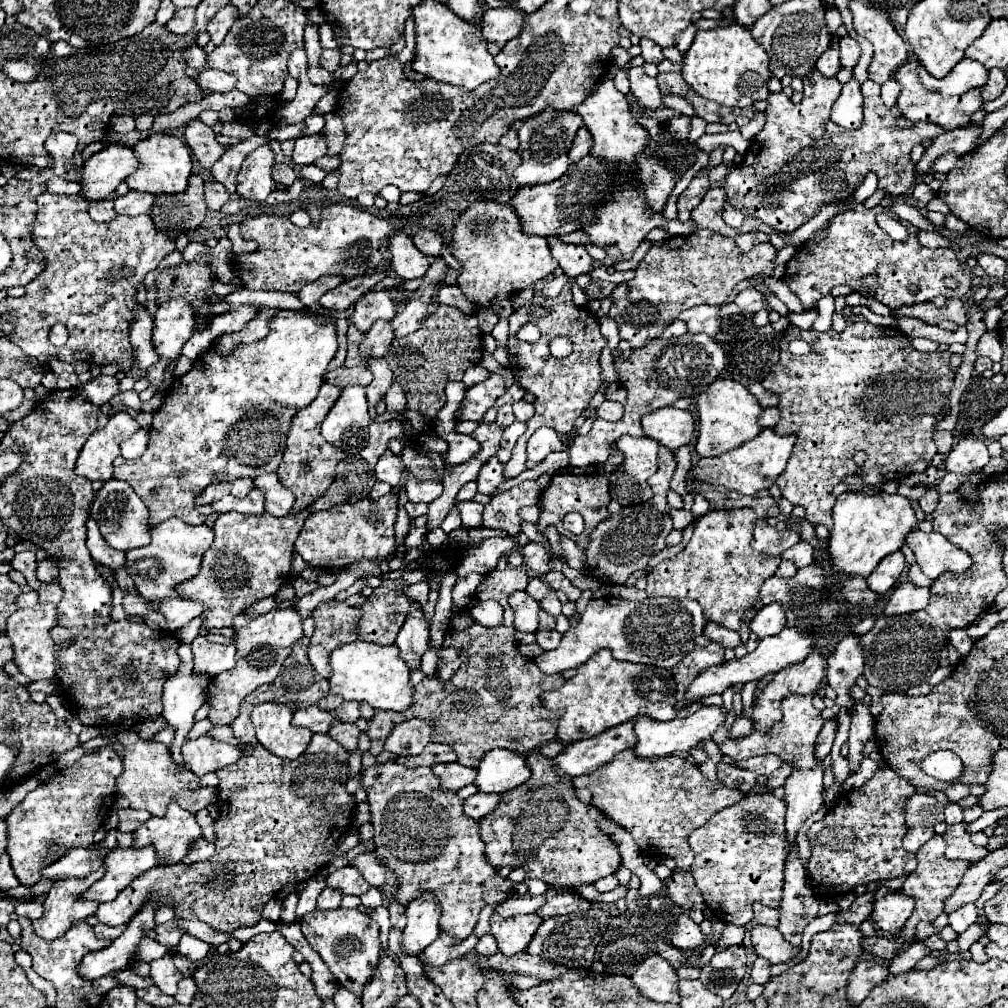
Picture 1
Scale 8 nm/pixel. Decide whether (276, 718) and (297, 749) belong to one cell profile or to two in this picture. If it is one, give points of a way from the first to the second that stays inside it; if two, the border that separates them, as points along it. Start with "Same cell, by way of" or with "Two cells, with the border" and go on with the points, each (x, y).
Same cell, by way of (279, 723)

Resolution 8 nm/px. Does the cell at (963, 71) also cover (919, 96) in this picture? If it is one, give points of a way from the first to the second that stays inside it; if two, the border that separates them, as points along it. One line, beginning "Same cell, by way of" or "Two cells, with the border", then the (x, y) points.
Two cells, with the border (921, 67), (919, 73), (920, 80), (928, 90), (951, 96), (962, 95), (964, 92), (968, 92), (968, 90), (981, 88)

